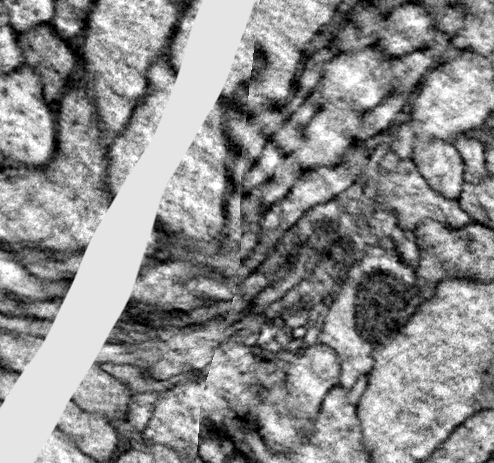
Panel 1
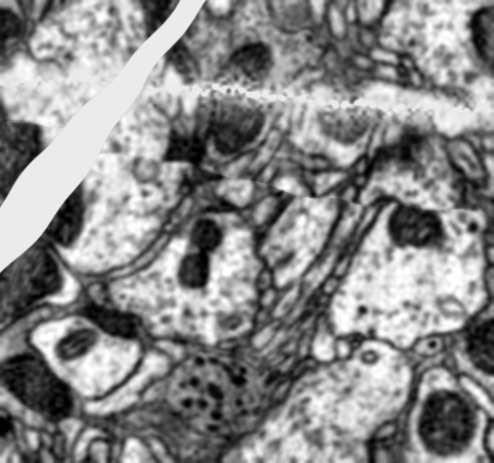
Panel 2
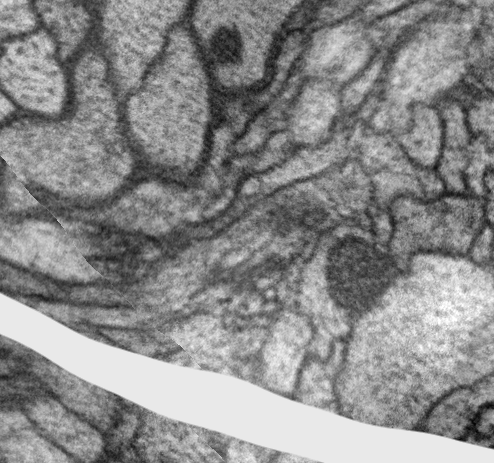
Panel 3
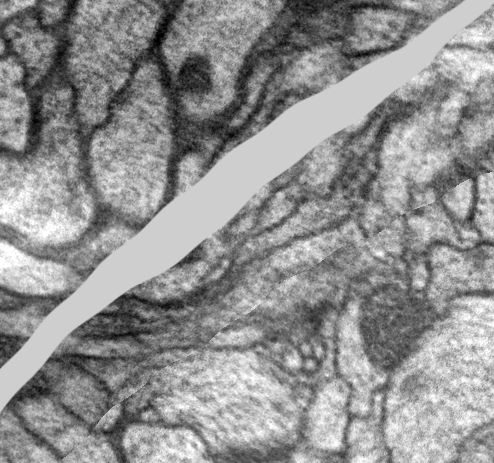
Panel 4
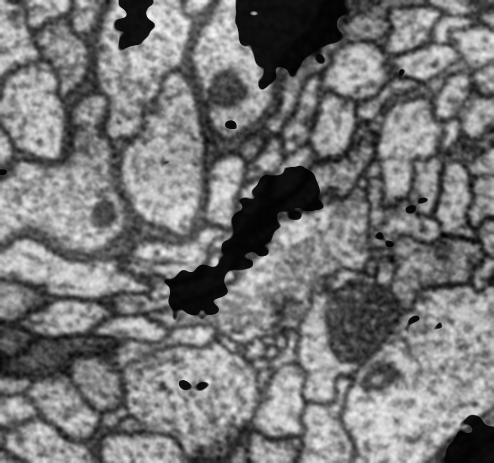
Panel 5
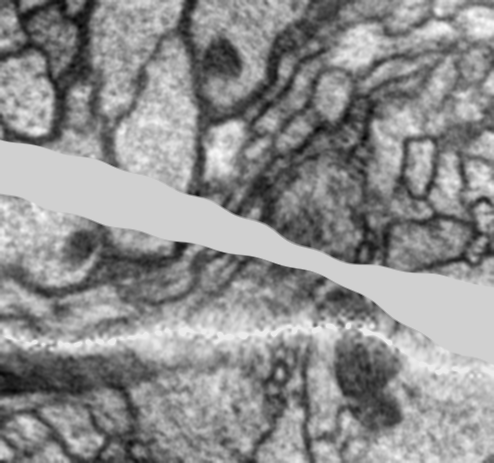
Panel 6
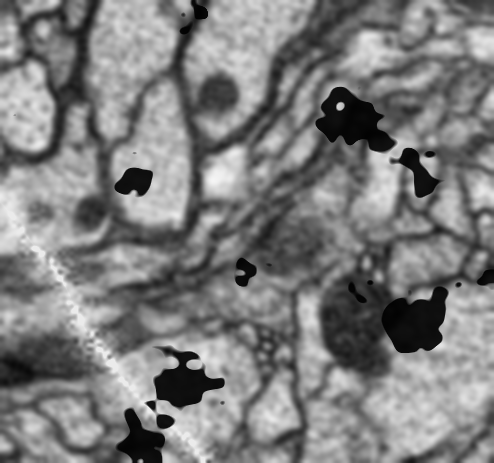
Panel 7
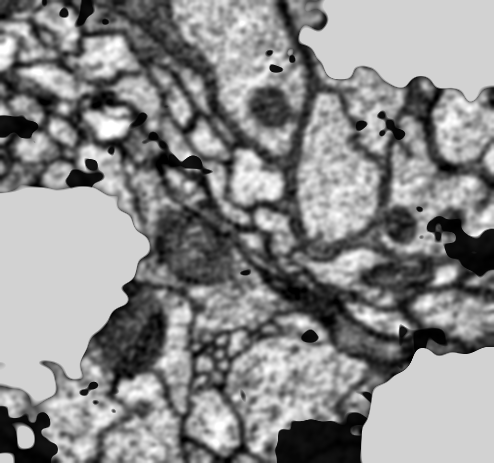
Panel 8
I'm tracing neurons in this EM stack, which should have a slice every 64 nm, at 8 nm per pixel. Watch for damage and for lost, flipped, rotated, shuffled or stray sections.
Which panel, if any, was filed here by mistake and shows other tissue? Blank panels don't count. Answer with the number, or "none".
2

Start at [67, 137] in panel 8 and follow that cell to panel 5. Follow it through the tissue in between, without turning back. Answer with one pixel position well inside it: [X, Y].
[448, 105]

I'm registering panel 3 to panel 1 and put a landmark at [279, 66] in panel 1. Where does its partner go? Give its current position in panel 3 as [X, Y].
[253, 47]

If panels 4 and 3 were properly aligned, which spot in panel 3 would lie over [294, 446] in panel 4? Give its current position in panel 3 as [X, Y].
[229, 443]

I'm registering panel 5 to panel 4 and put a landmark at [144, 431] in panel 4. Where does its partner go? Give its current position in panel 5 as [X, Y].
[124, 440]

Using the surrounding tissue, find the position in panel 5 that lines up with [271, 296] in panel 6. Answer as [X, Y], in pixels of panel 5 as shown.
[285, 291]

